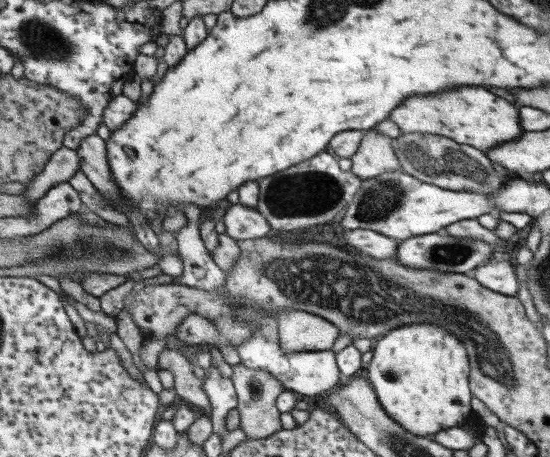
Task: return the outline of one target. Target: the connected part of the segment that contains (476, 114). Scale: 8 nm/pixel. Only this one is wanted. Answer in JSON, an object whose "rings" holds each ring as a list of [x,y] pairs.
{"rings":[[[465,87],[453,93],[439,93],[437,97],[413,97],[413,101],[407,101],[397,109],[391,119],[405,134],[441,135],[463,145],[473,145],[485,153],[503,143],[517,141],[527,133],[521,123],[520,108],[483,87]]]}

